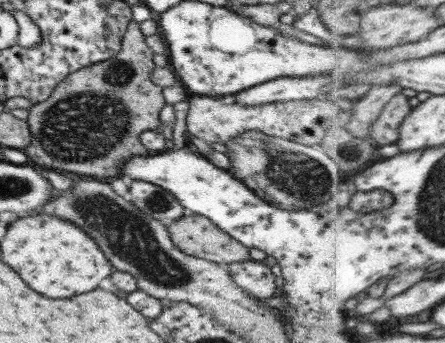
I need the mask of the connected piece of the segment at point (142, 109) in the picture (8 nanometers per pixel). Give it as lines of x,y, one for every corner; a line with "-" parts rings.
132,19
118,54
69,74
44,102
32,105
28,109
27,119
32,140
26,148
21,149
30,163
36,167
106,178
106,176
116,176
118,164
122,164
126,158
136,155
148,156
150,152
142,144
140,134
159,126
160,110
166,104
163,88
156,86
151,80
151,72
156,67
153,55
153,50
146,44
145,36
140,31
140,23

